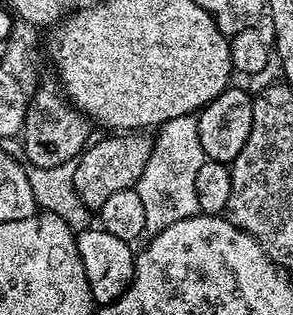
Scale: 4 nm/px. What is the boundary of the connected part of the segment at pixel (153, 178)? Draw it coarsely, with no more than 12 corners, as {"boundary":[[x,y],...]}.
{"boundary":[[196,116],[156,130],[135,186],[146,234],[201,213]]}

